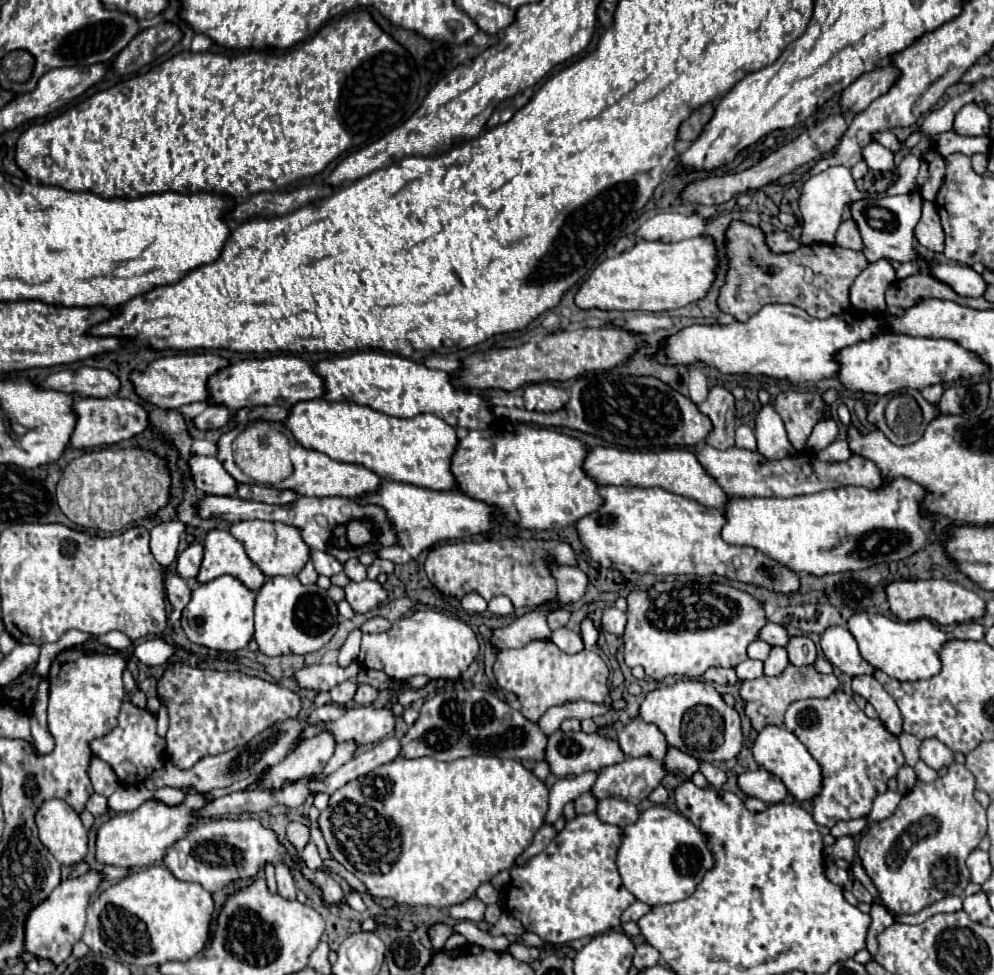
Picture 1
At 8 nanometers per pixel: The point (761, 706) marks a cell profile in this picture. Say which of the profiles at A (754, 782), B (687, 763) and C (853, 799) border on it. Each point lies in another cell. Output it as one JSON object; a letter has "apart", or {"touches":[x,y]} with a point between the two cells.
{"A":"apart","B":"apart","C":{"touches":[804,699]}}

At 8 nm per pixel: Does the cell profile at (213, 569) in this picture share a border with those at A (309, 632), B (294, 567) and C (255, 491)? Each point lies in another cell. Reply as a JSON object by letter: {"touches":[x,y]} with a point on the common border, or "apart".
{"A":{"touches":[262,585]},"B":{"touches":[246,552]},"C":"apart"}

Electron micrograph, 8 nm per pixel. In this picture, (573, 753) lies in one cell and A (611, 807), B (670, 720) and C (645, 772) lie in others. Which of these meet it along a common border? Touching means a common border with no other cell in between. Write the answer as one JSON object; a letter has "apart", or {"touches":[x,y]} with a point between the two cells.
{"A":"apart","B":"apart","C":{"touches":[611,764]}}

